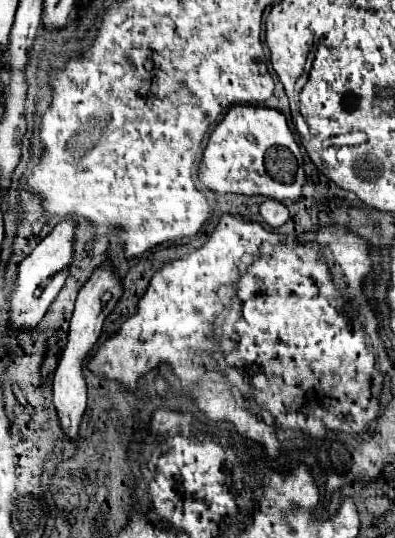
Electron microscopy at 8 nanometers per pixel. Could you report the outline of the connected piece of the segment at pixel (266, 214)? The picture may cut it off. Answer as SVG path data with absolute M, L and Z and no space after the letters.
M268 199L266 203L262 203L260 213L262 213L264 221L270 227L280 227L280 225L284 225L288 221L288 209L286 209L286 205L282 205L278 201L272 201L272 199Z

